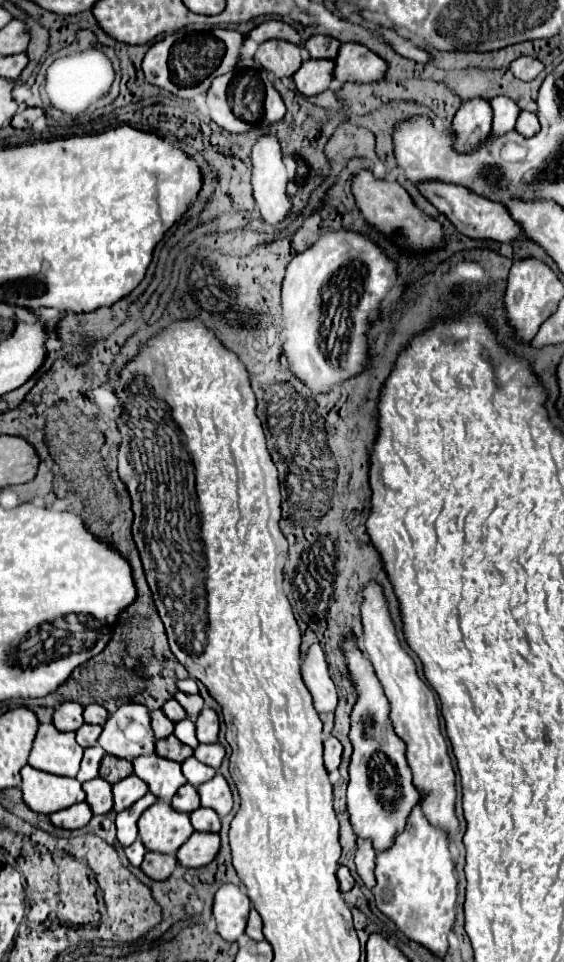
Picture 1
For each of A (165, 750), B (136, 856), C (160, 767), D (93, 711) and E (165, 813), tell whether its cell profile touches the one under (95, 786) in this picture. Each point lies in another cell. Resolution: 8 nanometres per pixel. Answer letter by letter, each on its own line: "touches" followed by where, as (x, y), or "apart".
A: apart
B: apart
C: apart
D: apart
E: apart

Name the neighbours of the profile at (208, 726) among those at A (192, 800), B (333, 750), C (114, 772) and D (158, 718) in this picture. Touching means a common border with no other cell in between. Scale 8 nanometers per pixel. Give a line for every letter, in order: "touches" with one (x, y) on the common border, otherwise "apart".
A: apart
B: apart
C: apart
D: apart

